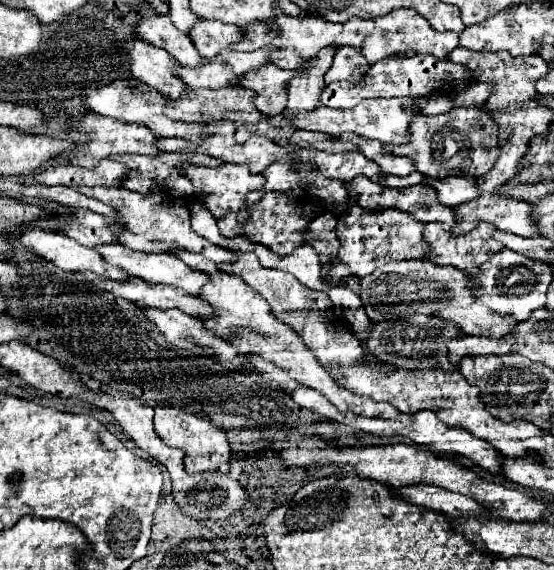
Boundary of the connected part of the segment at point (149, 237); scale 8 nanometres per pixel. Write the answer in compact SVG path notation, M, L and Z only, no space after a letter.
M78 187L88 197L94 197L118 211L118 221L114 229L124 227L120 231L118 241L130 249L136 251L152 251L152 253L168 253L170 247L182 247L190 253L200 253L202 257L214 261L216 265L220 263L232 263L236 259L236 253L230 249L224 249L220 245L210 243L208 239L196 235L190 229L190 209L184 205L174 205L168 201L164 193L150 193L150 195L140 195L132 193L128 189L116 189L116 187Z

